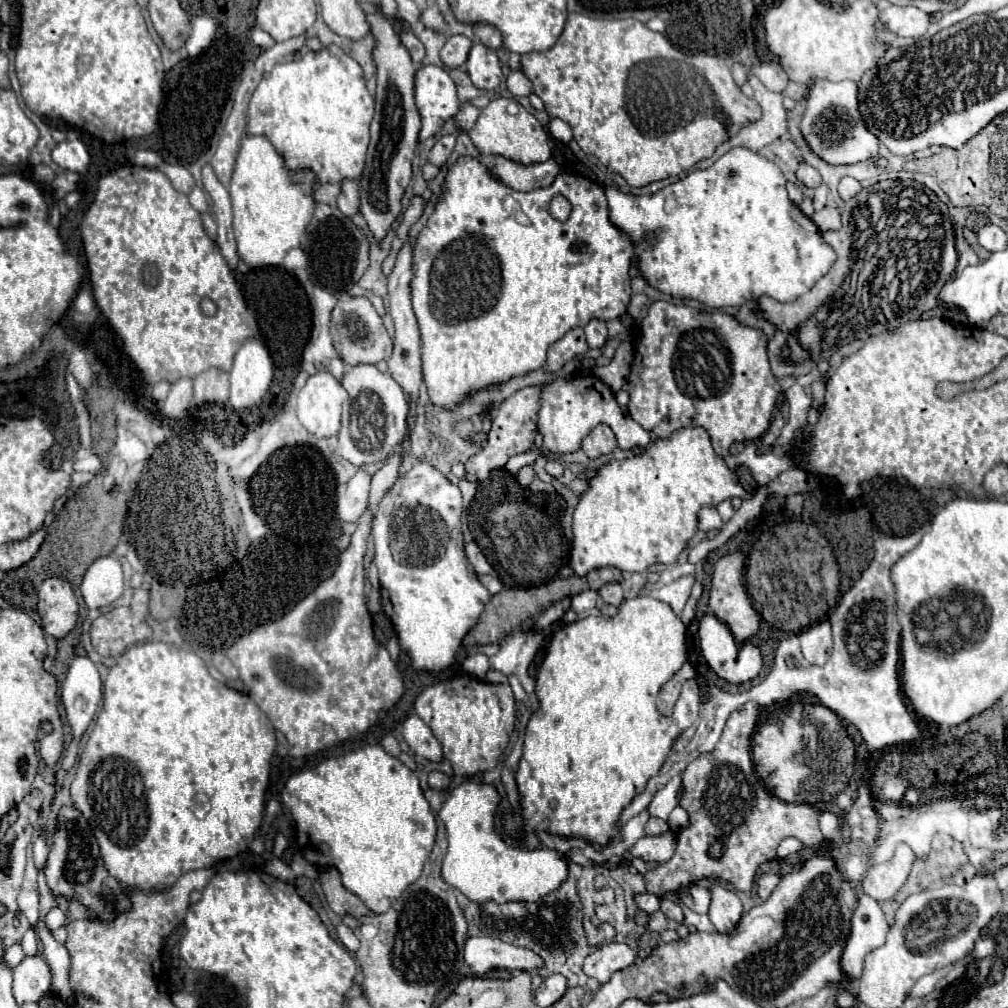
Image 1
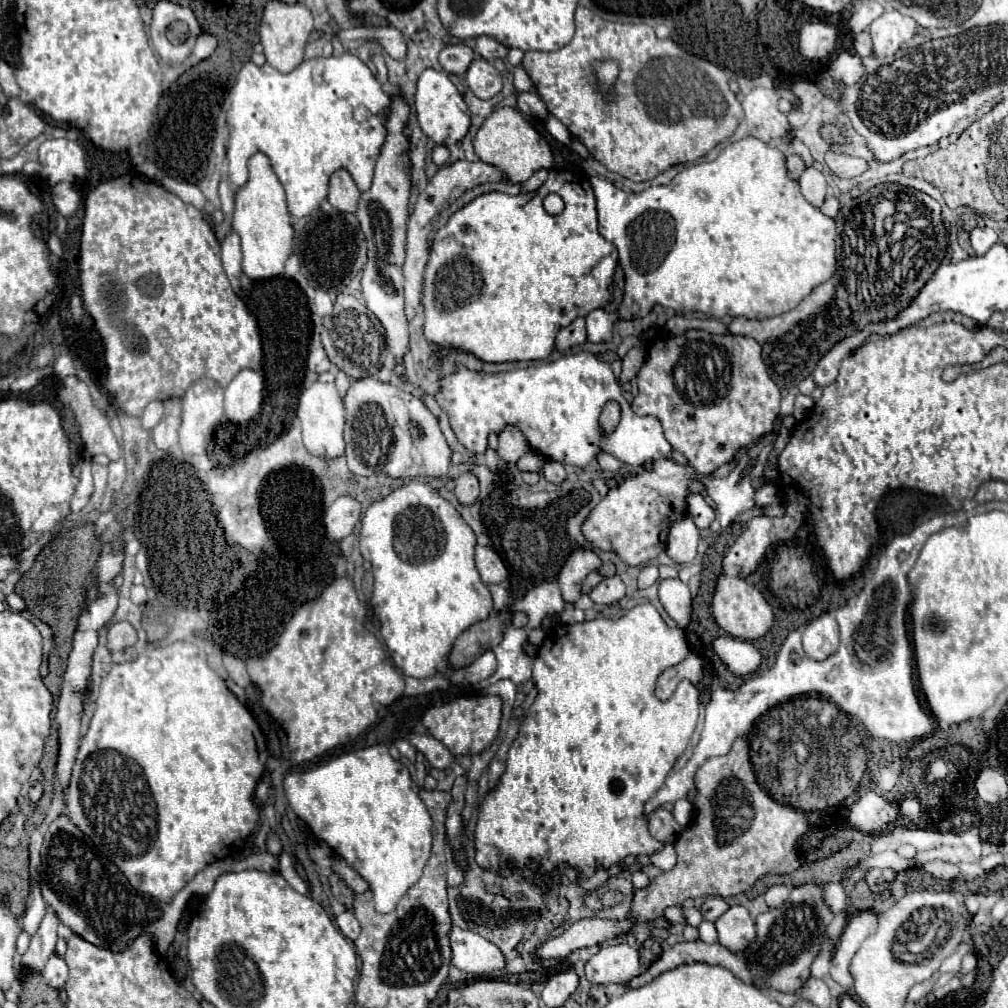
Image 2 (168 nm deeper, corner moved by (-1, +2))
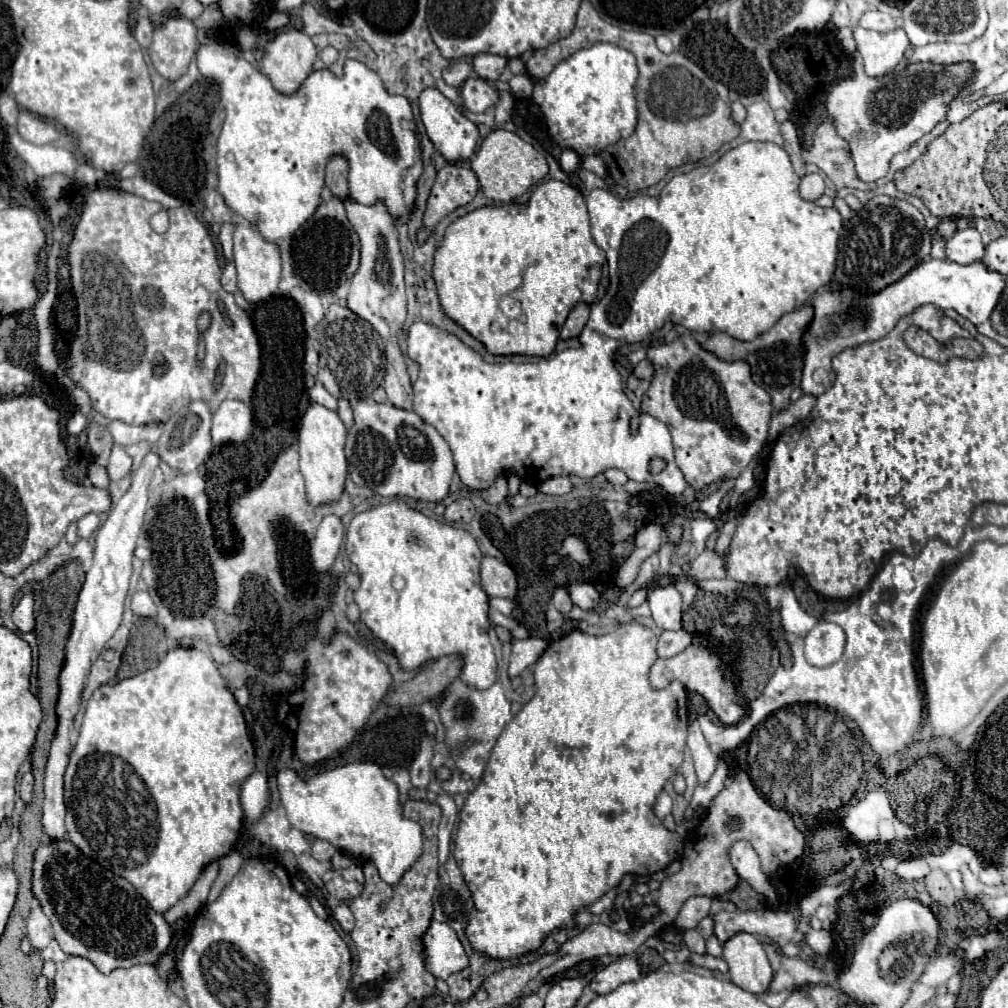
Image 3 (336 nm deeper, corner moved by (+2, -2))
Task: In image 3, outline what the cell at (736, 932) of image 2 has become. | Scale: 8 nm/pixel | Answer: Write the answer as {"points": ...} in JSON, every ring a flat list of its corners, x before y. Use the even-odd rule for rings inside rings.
{"points":[[738,933,734,935,730,941,724,943,724,961,728,963,730,967,730,977,732,981,742,987,744,991,748,993,754,993,754,995,762,995,768,991,770,983,772,983,772,967,768,963,768,957,764,953,764,947,760,945,758,937,756,935,750,935,750,933]]}

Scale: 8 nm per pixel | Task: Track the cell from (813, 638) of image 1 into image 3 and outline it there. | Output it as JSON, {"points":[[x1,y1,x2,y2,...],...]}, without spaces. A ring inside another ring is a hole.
{"points":[[818,621,818,625,804,639,806,661,814,667,828,667,842,657,844,643,846,635,840,625]]}

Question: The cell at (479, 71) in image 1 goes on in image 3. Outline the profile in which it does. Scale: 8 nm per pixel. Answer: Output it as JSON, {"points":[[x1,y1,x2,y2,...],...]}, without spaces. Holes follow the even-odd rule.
{"points":[[470,77,464,85,462,85,462,99,464,99,464,107,470,113,484,113,488,107,492,107,498,101,498,93,496,89,480,79,480,77]]}

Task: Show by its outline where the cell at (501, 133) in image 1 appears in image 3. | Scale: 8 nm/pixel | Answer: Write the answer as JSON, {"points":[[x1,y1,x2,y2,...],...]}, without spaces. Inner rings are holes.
{"points":[[504,129,492,131,482,141,470,165,478,177,480,191,488,199,500,201,500,203,510,203,512,199,524,195,532,185,536,185,548,175,546,159,530,143,524,143,518,135,514,135,512,131,504,131]]}

